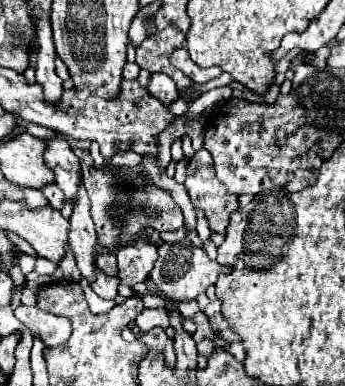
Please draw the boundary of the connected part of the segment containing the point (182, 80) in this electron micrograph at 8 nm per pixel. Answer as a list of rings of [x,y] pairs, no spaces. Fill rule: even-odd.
[[[170,23],[170,27],[156,31],[154,35],[148,35],[136,47],[136,63],[140,65],[140,69],[146,69],[150,73],[166,73],[168,77],[174,79],[178,89],[186,89],[192,85],[192,79],[170,63],[170,55],[178,47],[182,47],[182,43],[184,43],[182,31],[174,27],[174,23]]]

